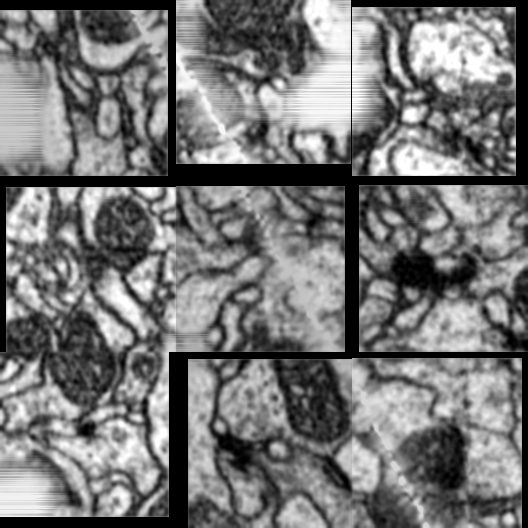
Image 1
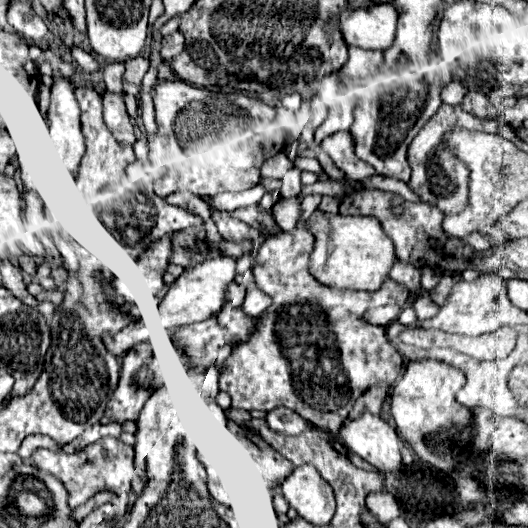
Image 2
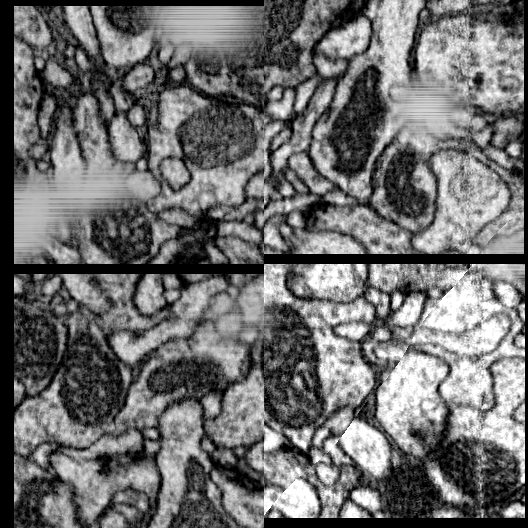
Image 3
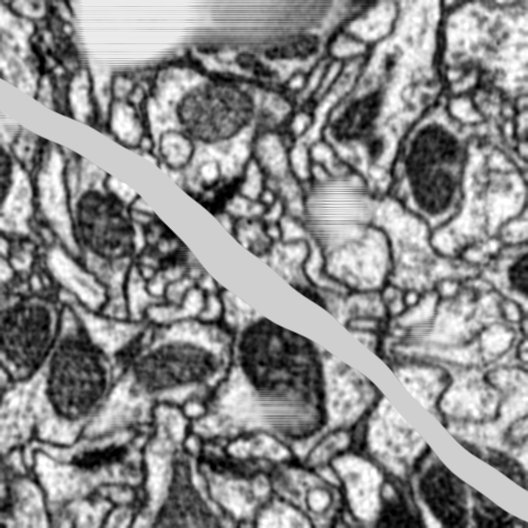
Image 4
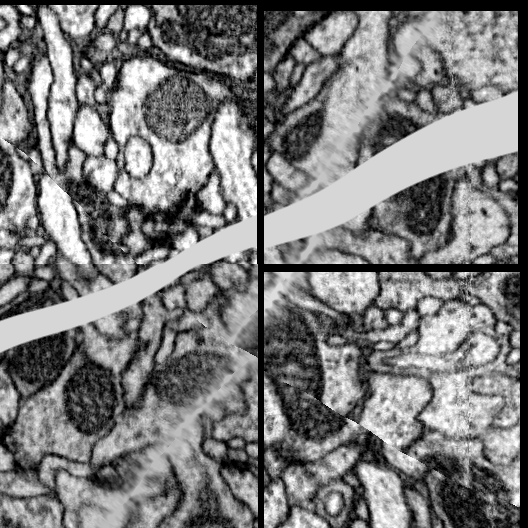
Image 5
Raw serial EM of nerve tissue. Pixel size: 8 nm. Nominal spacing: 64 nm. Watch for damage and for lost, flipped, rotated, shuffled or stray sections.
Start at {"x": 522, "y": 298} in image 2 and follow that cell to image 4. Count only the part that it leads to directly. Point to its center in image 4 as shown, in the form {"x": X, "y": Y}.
{"x": 512, "y": 311}

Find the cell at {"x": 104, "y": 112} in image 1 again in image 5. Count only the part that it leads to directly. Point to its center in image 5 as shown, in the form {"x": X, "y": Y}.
{"x": 90, "y": 134}

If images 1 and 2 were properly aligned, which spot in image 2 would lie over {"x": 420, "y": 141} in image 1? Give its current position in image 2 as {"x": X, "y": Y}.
{"x": 462, "y": 122}

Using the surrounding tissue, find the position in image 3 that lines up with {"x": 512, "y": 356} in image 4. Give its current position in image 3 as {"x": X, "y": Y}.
{"x": 512, "y": 341}

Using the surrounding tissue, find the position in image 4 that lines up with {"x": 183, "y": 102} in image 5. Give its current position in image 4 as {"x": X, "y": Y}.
{"x": 221, "y": 104}

